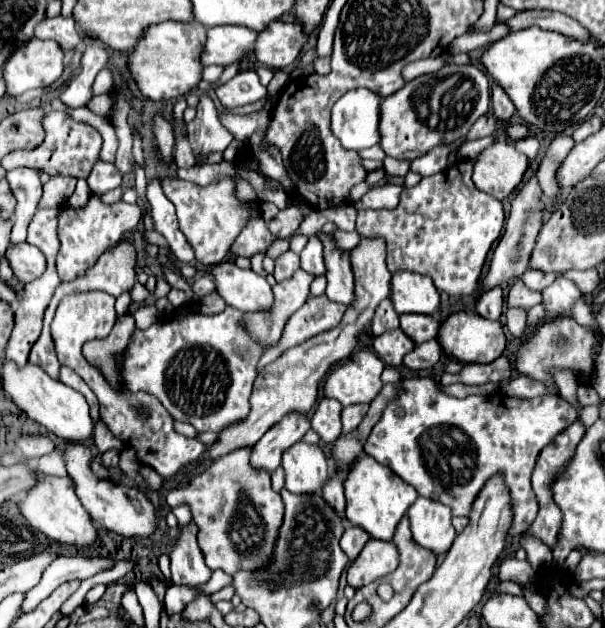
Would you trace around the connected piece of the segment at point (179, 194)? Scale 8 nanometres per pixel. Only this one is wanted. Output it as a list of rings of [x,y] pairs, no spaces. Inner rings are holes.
[[[167,176],[167,178],[161,178],[161,188],[165,196],[175,204],[179,230],[185,234],[187,242],[193,246],[197,262],[203,266],[215,266],[223,262],[223,258],[229,252],[229,246],[239,236],[239,232],[247,226],[251,212],[257,210],[257,204],[243,204],[235,196],[235,180],[231,176],[213,180],[207,186],[199,186],[187,180]]]

